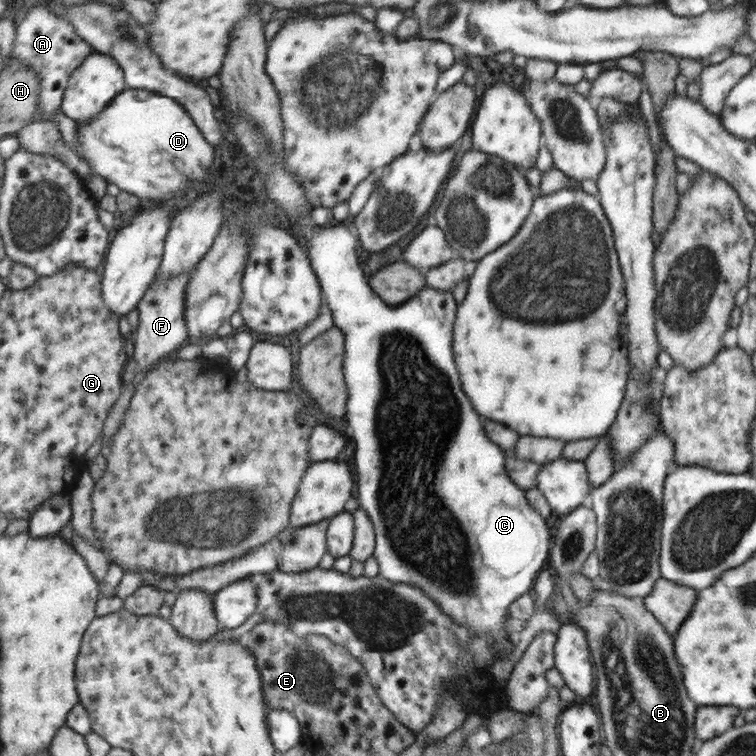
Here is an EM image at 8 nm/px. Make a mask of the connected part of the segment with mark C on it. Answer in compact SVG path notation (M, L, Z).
M228 100L226 110L238 144L254 160L255 179L264 182L268 198L281 206L296 232L302 230L312 266L320 279L326 309L332 311L332 326L344 332L343 374L348 399L343 418L348 436L355 443L353 462L357 474L358 509L368 514L375 528L376 546L372 556L378 564L378 574L389 582L401 582L423 590L445 614L449 614L449 618L453 618L453 622L469 626L473 638L491 636L495 642L496 661L507 660L518 643L515 632L505 631L503 622L507 606L533 586L533 580L547 558L549 532L543 517L529 506L524 490L507 474L506 451L484 434L483 418L473 412L469 400L459 390L459 376L451 352L455 319L451 290L425 286L400 305L391 307L384 303L359 268L355 258L358 240L353 238L346 223L329 228L315 224L308 191L288 170L284 153L273 151L259 125L232 110Z

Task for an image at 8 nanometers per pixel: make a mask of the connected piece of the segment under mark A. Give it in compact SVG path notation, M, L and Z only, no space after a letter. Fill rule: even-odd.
M33 6L17 26L19 37L12 57L21 60L29 68L35 68L41 76L41 106L37 109L36 120L56 124L57 120L53 116L57 116L59 108L62 108L72 74L97 50L77 34L70 18L53 13L47 6Z

